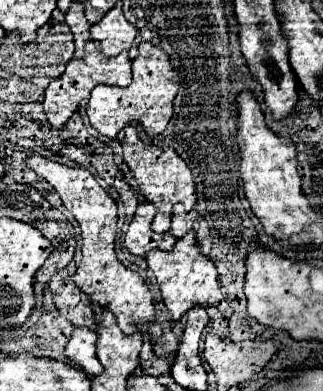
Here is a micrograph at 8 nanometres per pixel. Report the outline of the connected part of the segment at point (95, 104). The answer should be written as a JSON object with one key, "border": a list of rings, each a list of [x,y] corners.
{"border":[[[140,43],[138,55],[132,61],[132,71],[134,79],[130,87],[122,89],[96,85],[90,93],[90,101],[86,107],[90,125],[110,139],[114,139],[118,131],[128,123],[138,123],[150,137],[156,137],[166,129],[172,117],[172,103],[178,93],[178,71],[168,61],[168,55],[152,43]]]}

